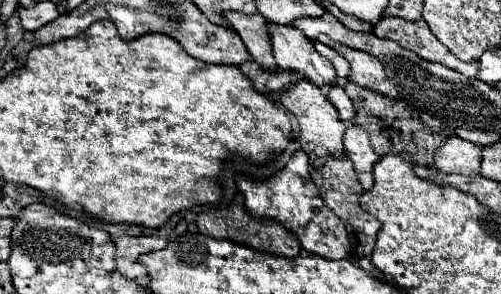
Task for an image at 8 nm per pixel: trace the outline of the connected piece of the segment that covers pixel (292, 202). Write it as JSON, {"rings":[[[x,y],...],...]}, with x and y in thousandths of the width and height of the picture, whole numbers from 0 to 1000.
{"rings":[[[593,514],[577,561],[533,616],[501,616],[489,602],[473,609],[477,650],[489,663],[489,690],[509,738],[545,745],[569,779],[577,779],[601,827],[613,861],[649,874],[649,881],[693,881],[697,813],[689,759],[649,697],[637,670],[637,643],[617,609],[617,534],[605,514]]]}

